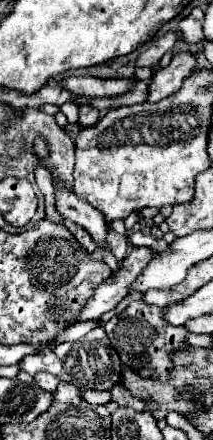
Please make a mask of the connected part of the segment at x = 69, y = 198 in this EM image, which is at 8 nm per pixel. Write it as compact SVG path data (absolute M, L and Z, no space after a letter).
M55 190L55 196L57 196L57 210L65 220L73 220L77 226L87 230L97 248L107 246L107 224L99 210L87 206L87 202L75 198L75 194L69 190Z

